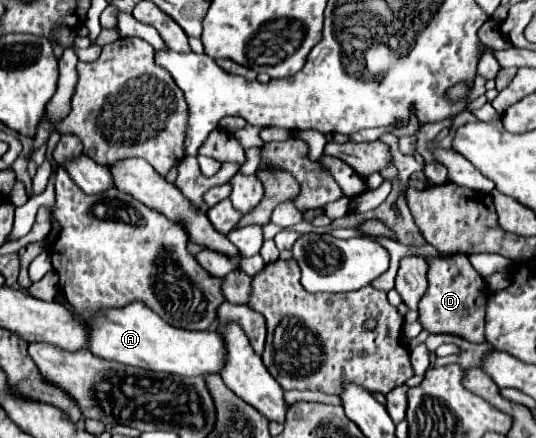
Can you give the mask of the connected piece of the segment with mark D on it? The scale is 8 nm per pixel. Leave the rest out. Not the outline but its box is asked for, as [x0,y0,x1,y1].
[418,254,490,342]

